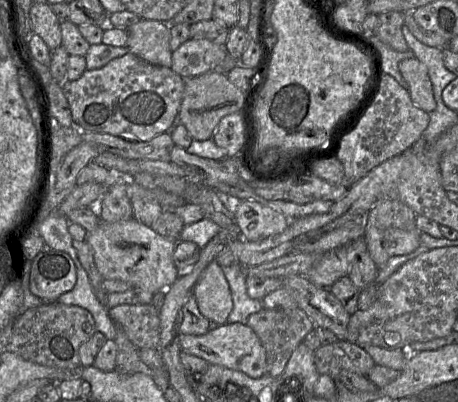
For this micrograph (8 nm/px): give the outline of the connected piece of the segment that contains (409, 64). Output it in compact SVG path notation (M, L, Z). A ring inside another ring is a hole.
M415 56L399 63L399 70L408 83L408 91L413 103L427 113L436 109L433 85L427 67Z

